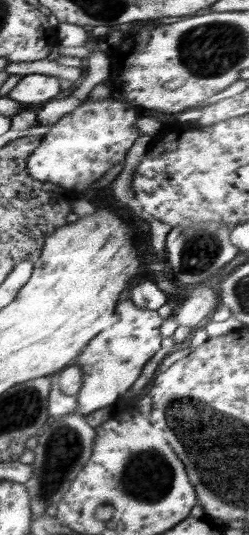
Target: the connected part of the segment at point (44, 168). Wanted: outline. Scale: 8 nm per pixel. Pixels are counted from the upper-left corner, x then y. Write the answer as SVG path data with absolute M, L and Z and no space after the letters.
M112 96L102 101L79 101L70 113L50 126L39 148L27 157L30 178L84 192L110 168L125 161L126 153L140 135L134 127L139 119L136 108Z

